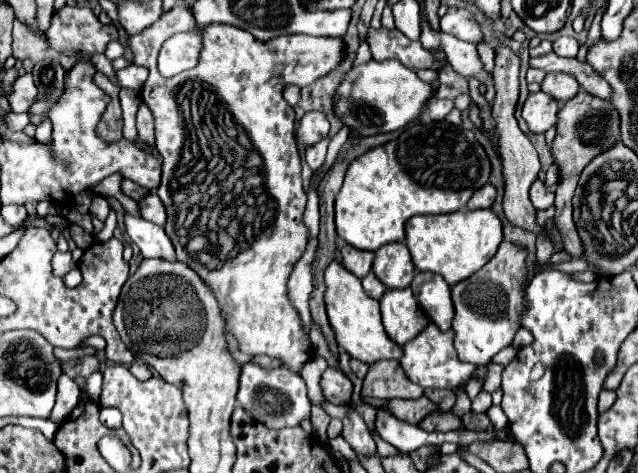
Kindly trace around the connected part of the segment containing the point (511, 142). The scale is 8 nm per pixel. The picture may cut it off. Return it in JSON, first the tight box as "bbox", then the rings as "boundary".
{"bbox":[492,44,544,236],"boundary":[[[500,44],[496,48],[496,66],[494,66],[492,78],[494,78],[494,88],[496,88],[496,98],[492,104],[492,120],[494,120],[496,132],[500,136],[500,156],[502,156],[502,164],[504,164],[502,174],[504,174],[504,186],[506,186],[504,214],[514,226],[520,226],[524,230],[536,232],[538,236],[544,236],[544,230],[536,226],[536,210],[528,198],[528,190],[540,172],[538,152],[534,150],[532,142],[520,130],[520,126],[514,118],[514,108],[518,102],[518,92],[520,92],[520,56],[504,44]]]}

